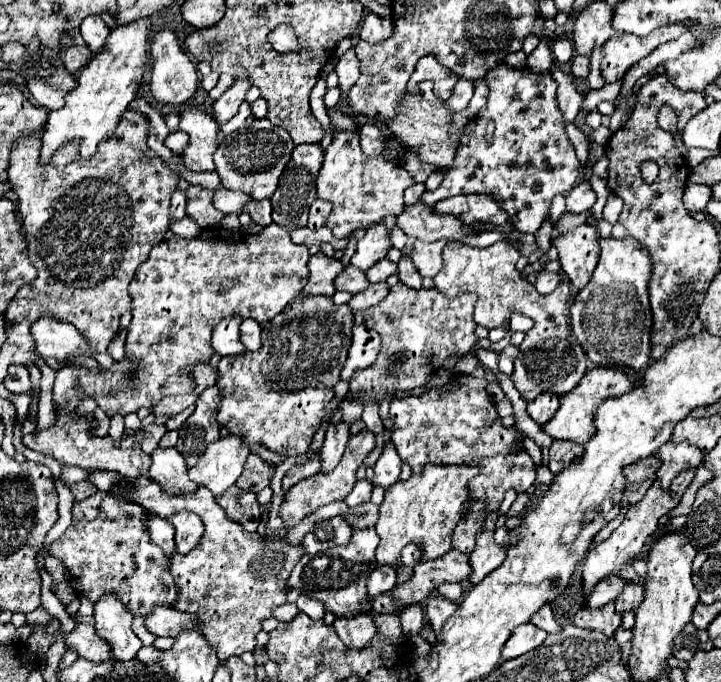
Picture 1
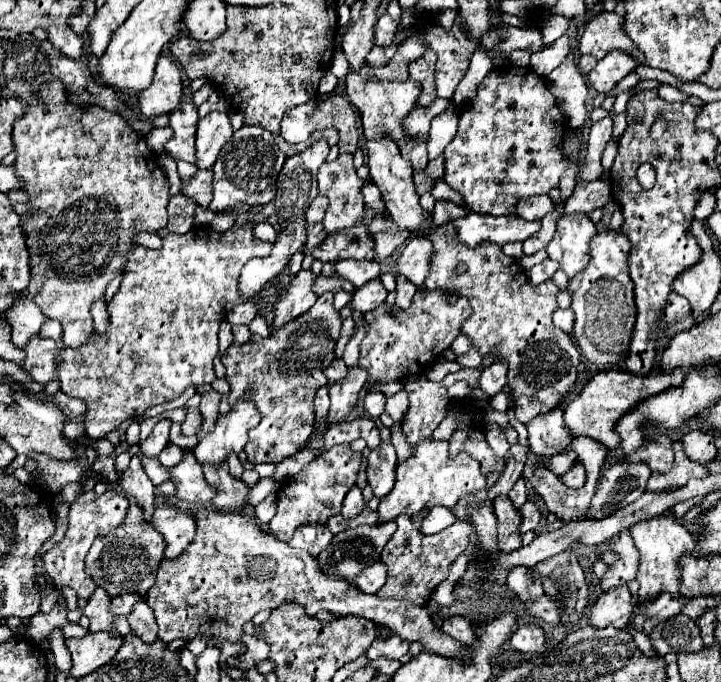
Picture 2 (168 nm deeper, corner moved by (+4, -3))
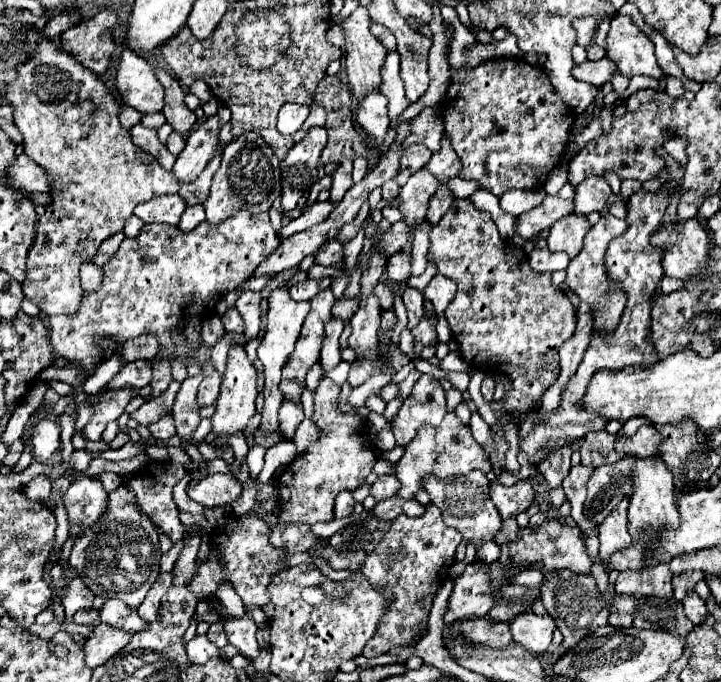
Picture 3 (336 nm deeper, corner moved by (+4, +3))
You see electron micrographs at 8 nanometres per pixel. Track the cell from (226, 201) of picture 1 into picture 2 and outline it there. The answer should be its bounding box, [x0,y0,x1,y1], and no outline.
[181,170,213,204]

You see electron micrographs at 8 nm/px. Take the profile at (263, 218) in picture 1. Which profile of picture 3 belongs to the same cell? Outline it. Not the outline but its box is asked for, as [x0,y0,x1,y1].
[177,206,205,232]

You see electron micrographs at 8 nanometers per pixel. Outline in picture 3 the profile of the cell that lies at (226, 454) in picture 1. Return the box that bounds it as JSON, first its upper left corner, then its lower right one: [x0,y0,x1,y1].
[211,344,257,436]

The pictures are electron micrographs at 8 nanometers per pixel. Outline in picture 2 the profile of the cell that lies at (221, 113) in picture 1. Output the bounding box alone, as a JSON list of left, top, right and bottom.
[197,110,233,168]

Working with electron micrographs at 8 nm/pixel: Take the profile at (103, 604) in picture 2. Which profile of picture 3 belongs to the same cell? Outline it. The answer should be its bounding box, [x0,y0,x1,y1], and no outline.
[63,578,93,622]

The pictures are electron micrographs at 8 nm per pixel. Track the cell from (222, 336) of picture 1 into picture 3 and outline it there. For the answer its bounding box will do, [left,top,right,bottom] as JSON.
[235,292,261,340]

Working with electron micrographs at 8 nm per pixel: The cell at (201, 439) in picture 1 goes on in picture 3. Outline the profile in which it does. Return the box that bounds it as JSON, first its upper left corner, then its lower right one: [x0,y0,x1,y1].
[197,372,221,404]

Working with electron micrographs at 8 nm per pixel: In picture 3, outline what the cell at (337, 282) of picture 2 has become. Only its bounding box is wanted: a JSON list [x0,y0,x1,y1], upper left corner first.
[291,278,331,300]

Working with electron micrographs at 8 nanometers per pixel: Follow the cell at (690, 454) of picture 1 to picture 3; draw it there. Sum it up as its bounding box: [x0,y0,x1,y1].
[615,424,663,458]

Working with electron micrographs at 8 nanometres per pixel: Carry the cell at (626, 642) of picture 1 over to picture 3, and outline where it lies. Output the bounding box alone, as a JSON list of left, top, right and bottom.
[673,572,703,600]

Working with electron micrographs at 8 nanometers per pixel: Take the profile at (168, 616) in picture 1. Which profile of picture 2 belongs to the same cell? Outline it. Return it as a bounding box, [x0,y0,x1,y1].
[127,600,157,644]

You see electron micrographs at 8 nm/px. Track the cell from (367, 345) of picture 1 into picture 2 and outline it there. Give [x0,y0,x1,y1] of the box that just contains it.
[337,318,355,358]

